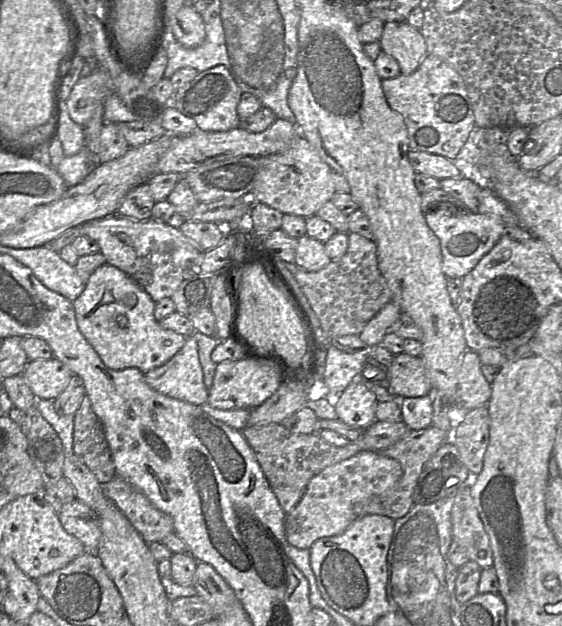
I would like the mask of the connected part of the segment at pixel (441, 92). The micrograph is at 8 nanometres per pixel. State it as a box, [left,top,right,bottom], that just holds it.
[382,54,475,159]

